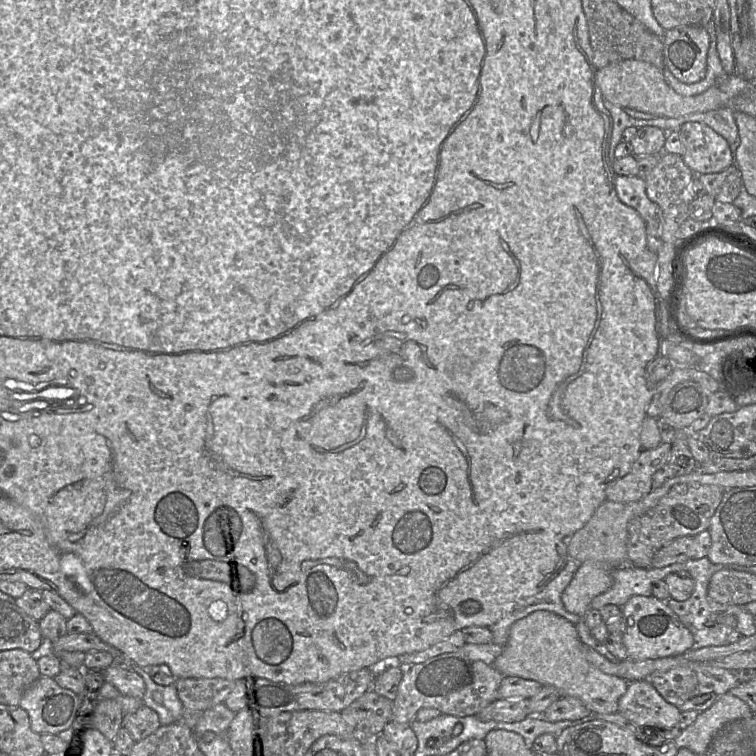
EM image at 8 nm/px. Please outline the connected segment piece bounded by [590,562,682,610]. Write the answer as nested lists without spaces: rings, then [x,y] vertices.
[[[631,562],[624,564],[611,570],[613,585],[605,593],[596,596],[590,608],[600,610],[610,604],[623,607],[633,596],[653,596],[652,587],[655,582],[664,580],[667,575],[681,570],[682,566],[678,563],[663,568],[648,569],[634,567]]]

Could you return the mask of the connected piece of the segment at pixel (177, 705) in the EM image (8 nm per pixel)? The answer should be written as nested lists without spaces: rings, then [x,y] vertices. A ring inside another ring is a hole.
[[[155,683],[153,695],[145,691],[143,702],[157,712],[161,725],[175,723],[183,715],[183,705],[174,684],[163,686]]]

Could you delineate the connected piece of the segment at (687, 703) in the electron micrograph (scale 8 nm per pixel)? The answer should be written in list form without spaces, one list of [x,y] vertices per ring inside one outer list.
[[[707,662],[690,663],[666,672],[655,672],[645,680],[651,683],[659,694],[668,703],[677,707],[680,712],[690,710],[704,712],[721,695],[728,693],[730,689],[738,687],[741,683],[732,671],[712,666]]]

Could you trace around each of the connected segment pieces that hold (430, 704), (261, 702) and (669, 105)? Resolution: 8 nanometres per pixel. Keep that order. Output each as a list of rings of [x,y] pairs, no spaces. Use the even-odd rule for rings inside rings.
[[[466,643],[456,652],[403,666],[403,677],[393,700],[392,720],[410,725],[421,708],[436,708],[442,714],[459,717],[478,715],[497,700],[498,689],[505,676],[495,668],[494,661],[502,650],[503,646],[495,643]]]
[[[362,668],[348,672],[323,683],[303,683],[289,685],[273,682],[265,678],[251,681],[248,693],[248,708],[256,710],[260,715],[270,718],[283,712],[298,710],[320,710],[342,712],[357,698],[372,689],[377,676],[376,668]]]
[[[636,59],[618,61],[598,69],[596,79],[605,100],[620,108],[631,108],[656,117],[679,118],[687,114],[716,110],[727,107],[731,98],[717,86],[695,96],[679,95],[668,84],[662,70],[649,62]]]

